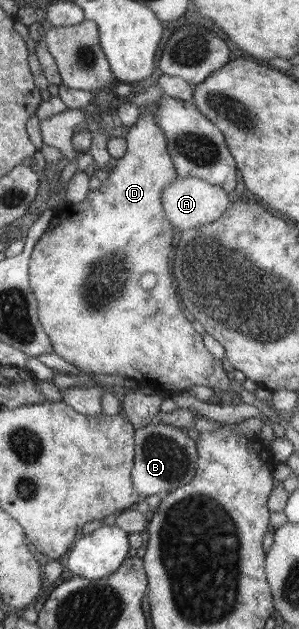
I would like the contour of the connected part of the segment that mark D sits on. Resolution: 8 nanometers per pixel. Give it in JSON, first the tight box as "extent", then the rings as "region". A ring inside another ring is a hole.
{"extent":[28,108,230,396],"region":[[[145,108],[140,109],[138,119],[129,126],[123,139],[126,151],[110,169],[106,181],[96,190],[88,191],[82,201],[66,203],[54,211],[47,229],[32,248],[28,279],[36,299],[37,319],[50,340],[52,351],[84,373],[124,376],[134,380],[136,385],[168,396],[187,391],[194,385],[224,392],[228,390],[230,376],[204,347],[200,334],[184,319],[180,299],[172,289],[168,253],[173,225],[162,209],[162,188],[170,184],[177,173],[168,155],[164,134],[154,122],[152,112]],[[144,271],[156,275],[156,285],[150,293],[142,291],[138,285],[138,277]],[[148,299],[156,306],[152,316],[140,311],[140,307],[146,309],[144,303]]]}

